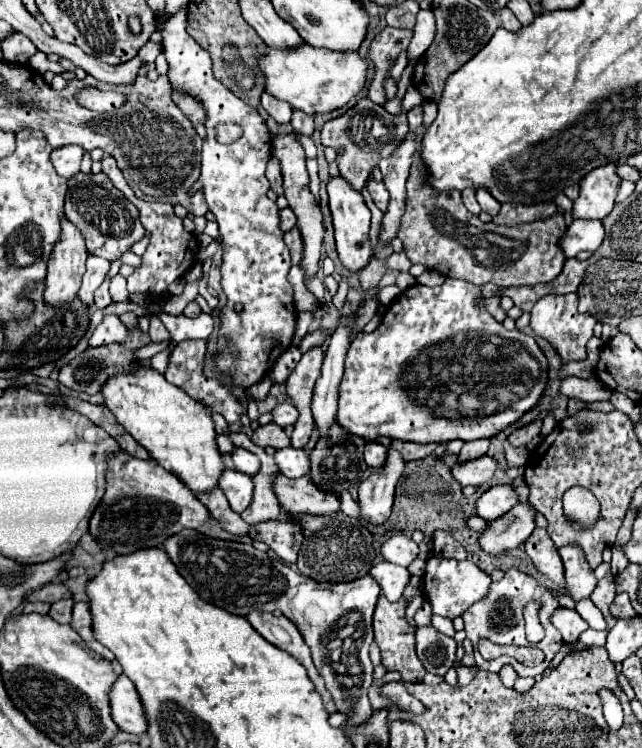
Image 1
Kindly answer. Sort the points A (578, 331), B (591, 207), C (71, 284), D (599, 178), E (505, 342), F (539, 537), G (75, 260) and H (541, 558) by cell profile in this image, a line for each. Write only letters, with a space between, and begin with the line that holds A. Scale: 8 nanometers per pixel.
A
B D
C G
E
F H

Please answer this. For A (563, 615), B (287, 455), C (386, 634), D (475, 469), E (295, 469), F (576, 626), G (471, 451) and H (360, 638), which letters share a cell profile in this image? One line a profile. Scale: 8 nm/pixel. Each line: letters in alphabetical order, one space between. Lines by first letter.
A F
B E
C
D
G
H

